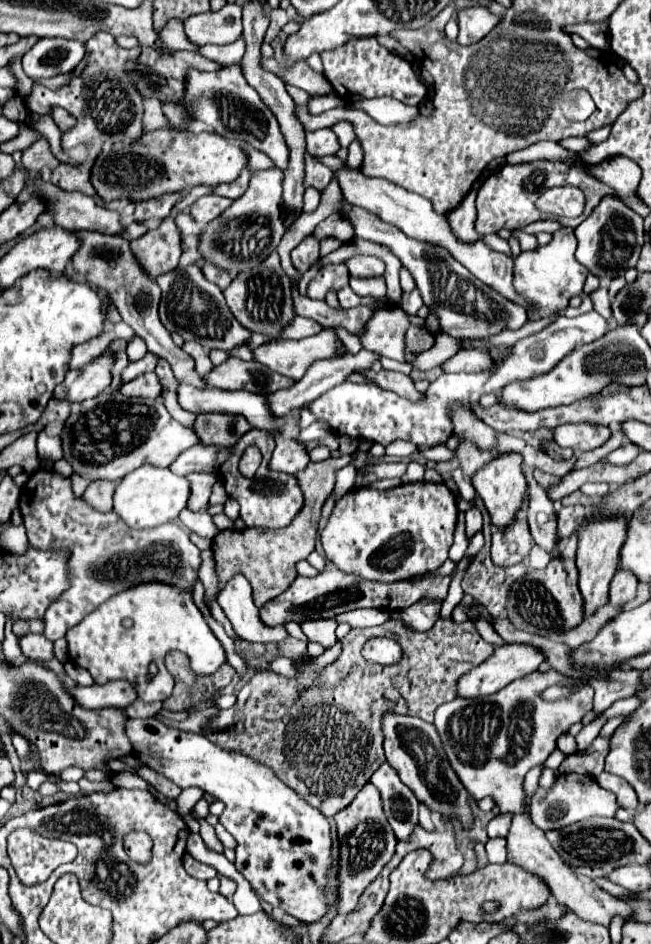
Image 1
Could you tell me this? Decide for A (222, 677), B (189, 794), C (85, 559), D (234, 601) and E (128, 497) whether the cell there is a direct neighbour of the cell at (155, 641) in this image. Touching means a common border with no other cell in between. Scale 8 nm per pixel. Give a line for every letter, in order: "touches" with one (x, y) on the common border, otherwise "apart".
A: touches (170, 672)
B: apart
C: touches (125, 591)
D: apart
E: apart

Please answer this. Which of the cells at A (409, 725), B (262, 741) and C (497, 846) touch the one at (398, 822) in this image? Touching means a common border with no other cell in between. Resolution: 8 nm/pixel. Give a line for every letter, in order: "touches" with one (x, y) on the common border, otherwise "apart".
A: touches (402, 780)
B: touches (375, 769)
C: apart

